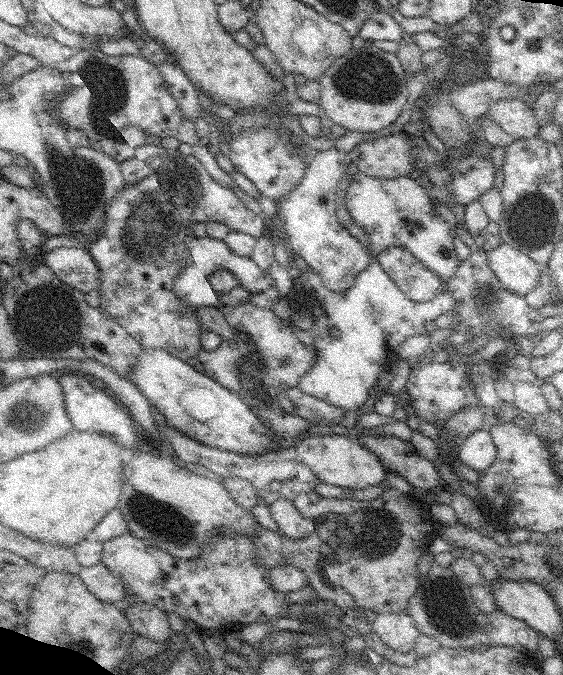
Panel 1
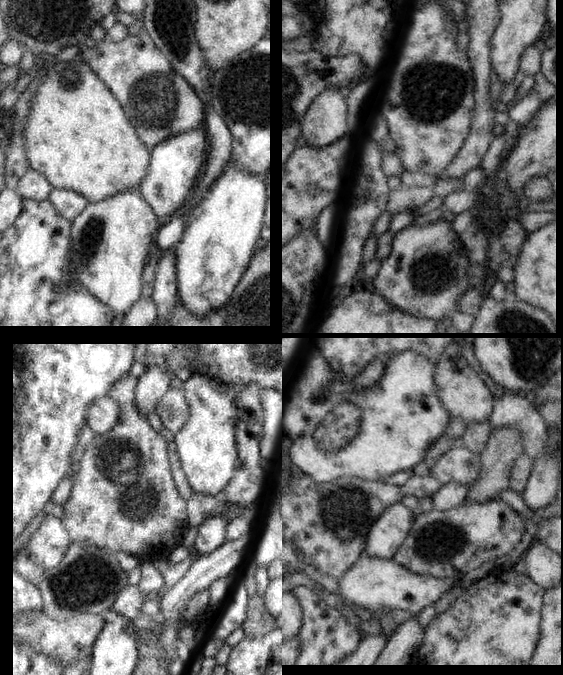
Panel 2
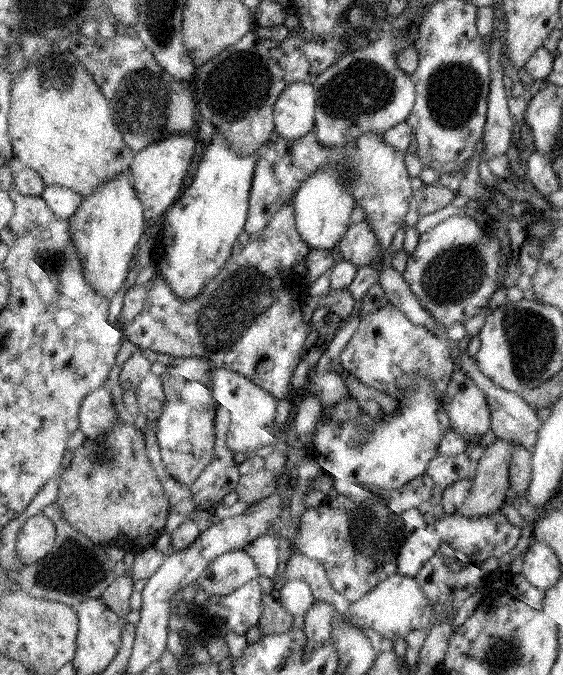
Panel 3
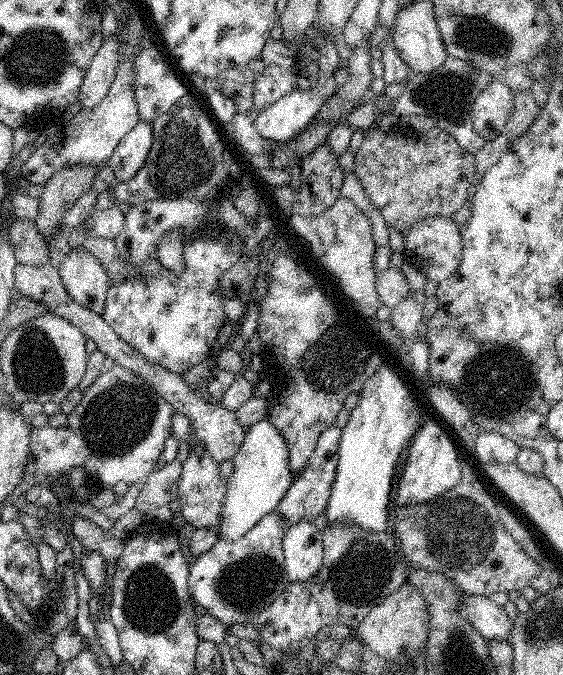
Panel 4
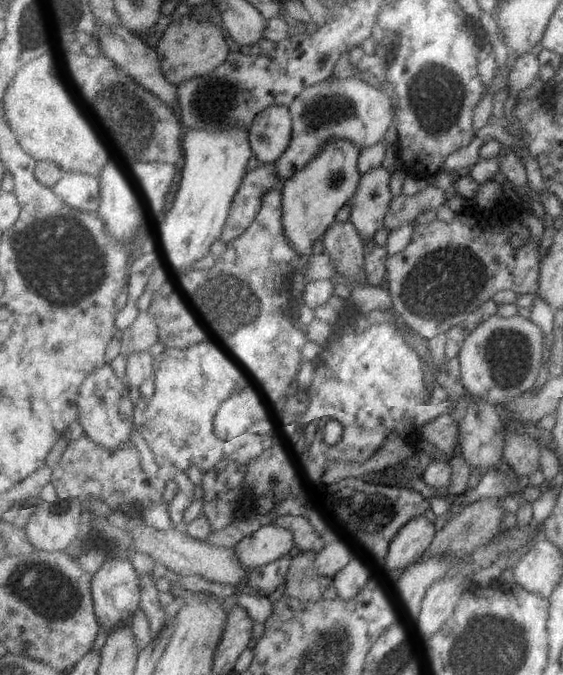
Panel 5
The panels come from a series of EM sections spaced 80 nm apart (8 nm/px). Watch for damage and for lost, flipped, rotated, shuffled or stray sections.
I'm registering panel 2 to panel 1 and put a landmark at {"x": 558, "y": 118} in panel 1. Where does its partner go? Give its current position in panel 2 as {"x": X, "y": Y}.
{"x": 552, "y": 541}

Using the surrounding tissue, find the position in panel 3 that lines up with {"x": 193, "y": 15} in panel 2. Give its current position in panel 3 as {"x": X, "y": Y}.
{"x": 181, "y": 15}

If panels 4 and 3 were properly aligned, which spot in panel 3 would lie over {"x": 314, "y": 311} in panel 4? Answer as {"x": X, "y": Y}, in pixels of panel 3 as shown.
{"x": 262, "y": 339}

